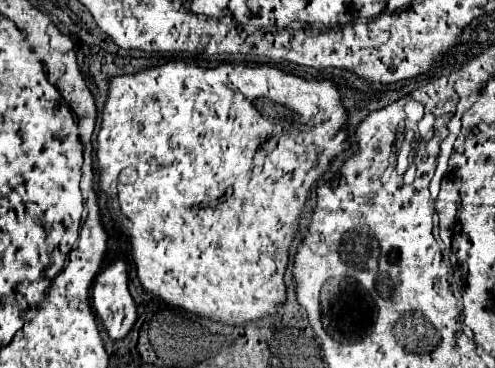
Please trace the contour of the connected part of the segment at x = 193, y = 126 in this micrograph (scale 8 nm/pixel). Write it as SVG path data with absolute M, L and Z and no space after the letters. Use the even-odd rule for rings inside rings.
M169 61L165 65L159 65L159 67L151 67L151 69L145 69L141 73L133 73L133 75L119 75L119 77L113 77L109 79L109 103L105 103L105 109L103 109L103 123L101 123L101 131L97 135L99 139L99 149L97 149L97 165L99 165L99 191L101 193L109 193L111 191L111 183L115 183L115 189L119 193L119 209L121 213L129 219L131 223L131 229L127 231L127 237L131 241L131 255L133 255L133 261L135 261L135 267L137 267L137 277L143 285L143 289L155 297L159 297L163 303L171 305L171 307L177 307L189 315L195 315L199 319L211 319L211 321L217 321L217 323L223 323L223 325L229 325L229 327L245 327L247 323L253 323L253 321L259 321L259 319L265 319L265 317L273 317L277 315L277 309L285 303L285 297L287 297L287 285L285 285L285 269L289 265L289 247L291 247L291 241L297 237L297 233L301 231L299 223L301 223L301 215L303 215L303 207L311 195L311 187L317 185L317 181L329 171L331 167L331 161L337 157L343 151L347 151L351 147L349 143L349 133L347 133L347 109L343 107L343 99L341 99L341 91L339 91L339 85L335 81L319 81L319 79L303 79L299 75L291 75L291 73L285 73L285 71L279 71L275 67L243 67L243 65L219 65L219 67L213 67L213 69L203 69L203 67L195 67L195 65L185 65L183 61ZM149 93L169 93L167 97L149 97Z

